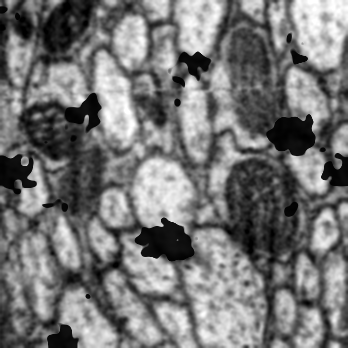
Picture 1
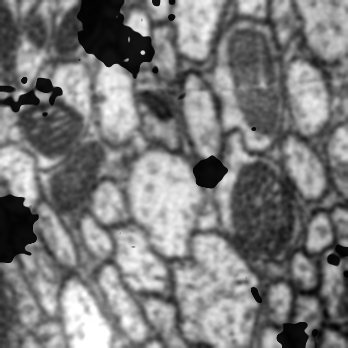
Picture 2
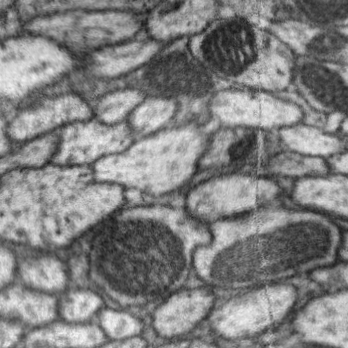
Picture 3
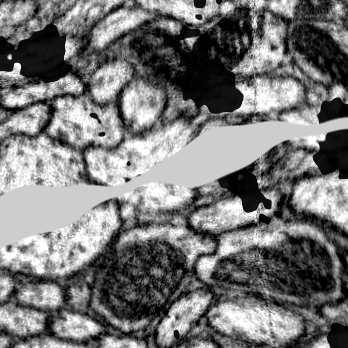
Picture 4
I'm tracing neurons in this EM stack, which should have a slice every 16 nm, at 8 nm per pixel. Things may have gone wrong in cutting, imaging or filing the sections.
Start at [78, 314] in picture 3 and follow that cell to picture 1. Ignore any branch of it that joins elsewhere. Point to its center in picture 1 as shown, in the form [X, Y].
[306, 280]

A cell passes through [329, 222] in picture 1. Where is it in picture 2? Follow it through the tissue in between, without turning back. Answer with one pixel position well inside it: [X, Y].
[321, 233]

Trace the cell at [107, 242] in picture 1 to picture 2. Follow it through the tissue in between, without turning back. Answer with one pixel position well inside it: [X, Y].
[98, 241]

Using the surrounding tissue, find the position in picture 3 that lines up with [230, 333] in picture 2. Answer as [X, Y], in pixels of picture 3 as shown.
[2, 214]

